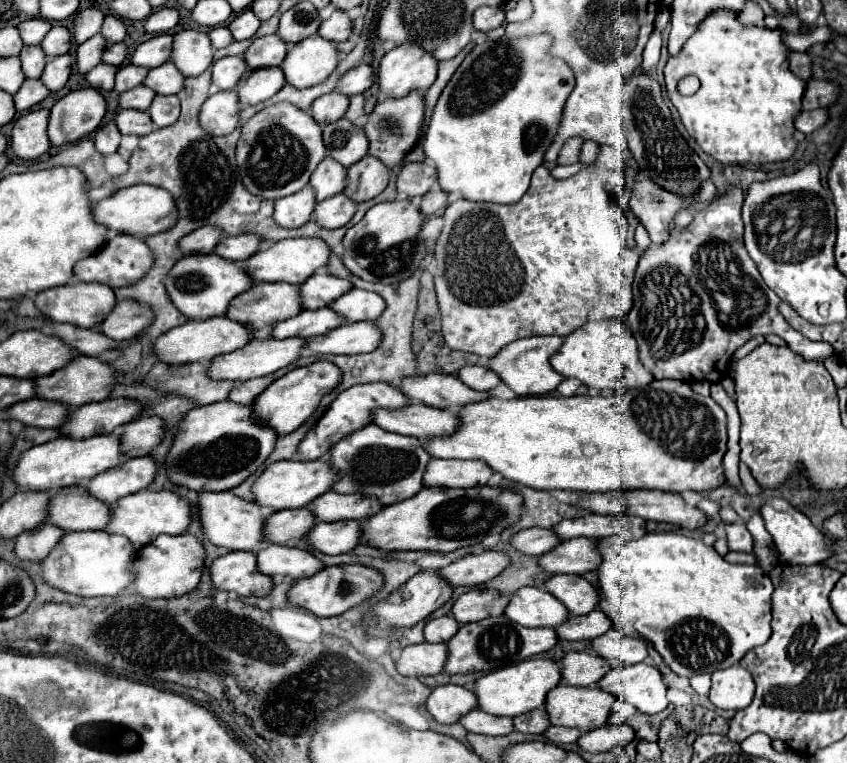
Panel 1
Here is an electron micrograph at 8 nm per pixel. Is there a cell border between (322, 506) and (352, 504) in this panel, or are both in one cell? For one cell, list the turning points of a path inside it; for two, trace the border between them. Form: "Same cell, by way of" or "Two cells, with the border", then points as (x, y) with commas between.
Same cell, by way of (338, 511)

